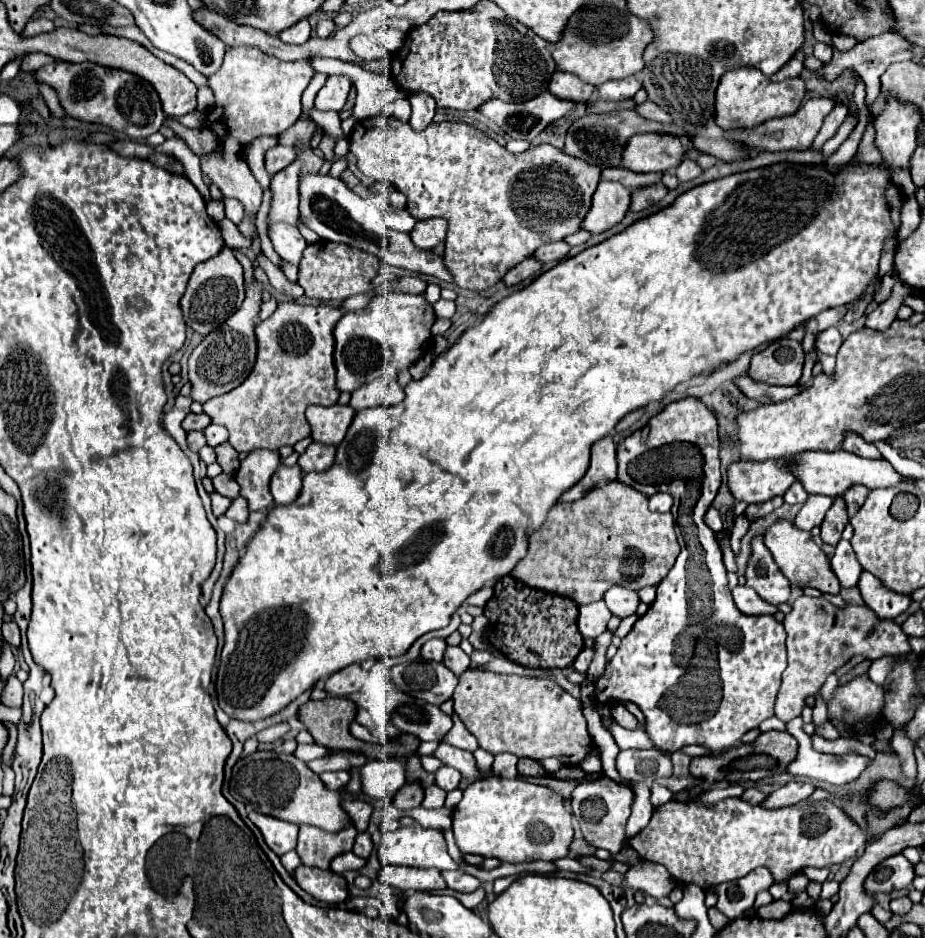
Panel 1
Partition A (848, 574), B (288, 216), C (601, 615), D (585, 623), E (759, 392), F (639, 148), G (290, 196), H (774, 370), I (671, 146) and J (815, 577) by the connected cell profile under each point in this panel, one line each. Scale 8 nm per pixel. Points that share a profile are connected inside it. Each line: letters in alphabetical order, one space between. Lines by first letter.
A
B G
C D
E
F I
H
J

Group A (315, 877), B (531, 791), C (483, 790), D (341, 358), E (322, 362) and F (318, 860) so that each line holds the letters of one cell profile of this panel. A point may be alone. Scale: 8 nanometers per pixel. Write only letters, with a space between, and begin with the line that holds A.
A
B C
D
E
F

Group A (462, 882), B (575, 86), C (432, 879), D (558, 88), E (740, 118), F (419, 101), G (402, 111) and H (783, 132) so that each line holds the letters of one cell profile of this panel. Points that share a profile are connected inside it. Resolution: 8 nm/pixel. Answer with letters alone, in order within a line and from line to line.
A
B D
C
E
F
G
H

